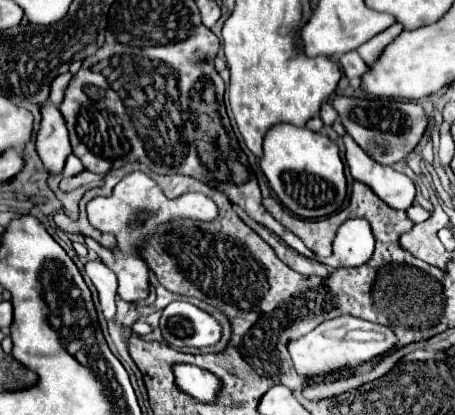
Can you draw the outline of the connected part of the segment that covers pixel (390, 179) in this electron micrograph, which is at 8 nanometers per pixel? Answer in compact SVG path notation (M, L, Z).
M349 134L343 136L343 142L347 166L357 182L369 186L387 206L395 210L407 210L413 204L415 184L411 178L393 170L391 166L375 162Z

